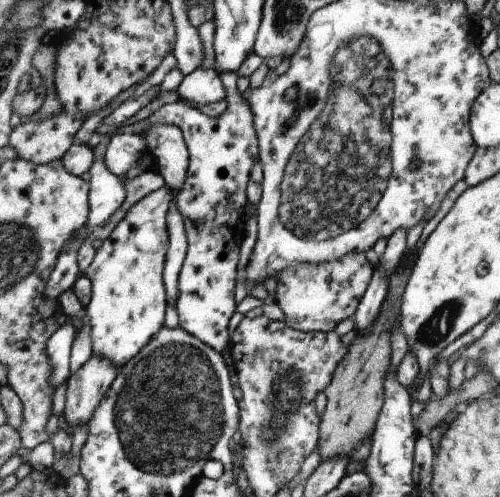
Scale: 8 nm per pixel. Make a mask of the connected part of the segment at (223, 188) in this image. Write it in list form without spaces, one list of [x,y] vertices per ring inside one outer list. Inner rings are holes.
[[[220,74],[226,90],[228,109],[219,117],[205,116],[186,100],[163,105],[142,121],[119,128],[105,120],[95,128],[99,134],[141,134],[145,126],[165,122],[179,127],[190,150],[188,175],[178,194],[178,205],[188,234],[189,248],[184,268],[180,272],[180,296],[176,304],[179,324],[192,335],[208,343],[216,351],[231,348],[229,322],[237,311],[237,264],[245,232],[245,204],[251,168],[260,158],[254,110],[251,103],[237,90],[237,74]]]

